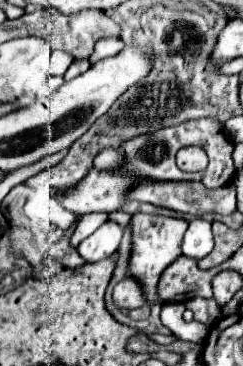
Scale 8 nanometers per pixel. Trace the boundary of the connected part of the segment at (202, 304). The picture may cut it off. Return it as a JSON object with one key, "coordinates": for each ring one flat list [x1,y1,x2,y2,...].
{"coordinates":[[195,297,195,299,189,299,185,303,187,309,193,311,195,315,195,321,199,323,205,323,207,327,213,327,221,317,223,317,223,311,221,307,213,301,213,299,203,299,203,297]]}

